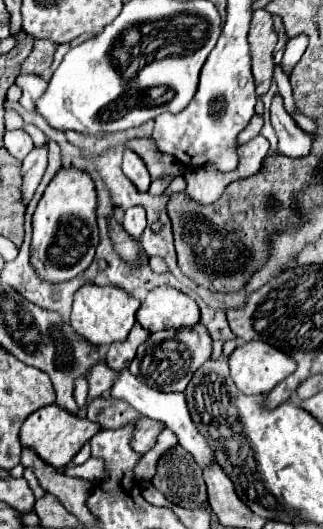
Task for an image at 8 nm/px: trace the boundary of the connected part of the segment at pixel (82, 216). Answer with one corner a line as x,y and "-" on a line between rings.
62,168
52,182
48,184
42,200
32,218
32,246
30,246
30,262
40,280
46,282
68,282
80,276
94,260
94,252
98,246
98,226
96,226
96,190
90,176
78,168

